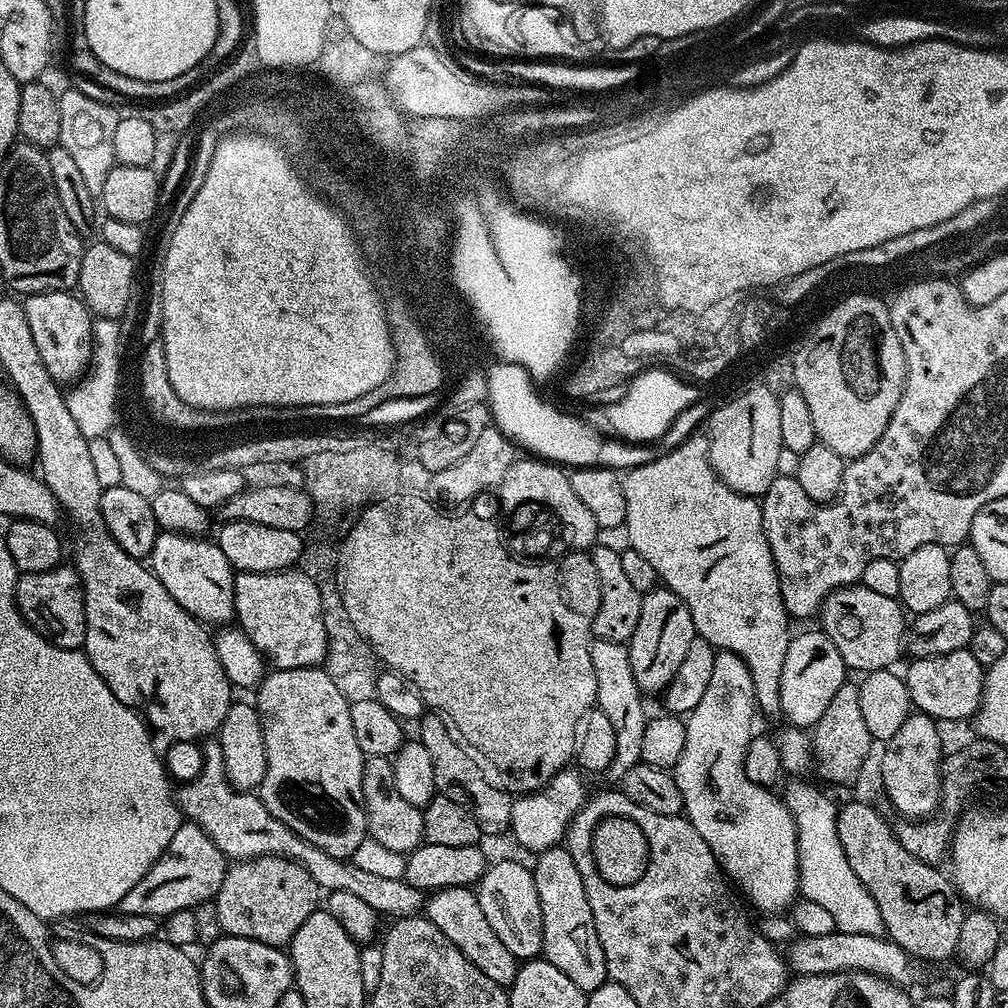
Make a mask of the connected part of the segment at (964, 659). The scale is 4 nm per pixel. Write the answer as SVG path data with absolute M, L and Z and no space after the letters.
M967 648L950 650L941 656L921 656L911 661L908 672L903 673L906 686L910 690L913 709L932 717L937 722L944 720L971 721L980 710L980 700L984 696L985 665L974 658Z

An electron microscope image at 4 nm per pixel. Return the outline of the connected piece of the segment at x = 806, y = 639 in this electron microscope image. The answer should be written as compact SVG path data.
M823 630L816 632L800 632L791 637L786 650L786 662L782 662L782 706L780 711L789 725L803 730L815 728L818 718L830 706L834 694L846 682L846 669L842 654L838 654L838 646L830 642Z

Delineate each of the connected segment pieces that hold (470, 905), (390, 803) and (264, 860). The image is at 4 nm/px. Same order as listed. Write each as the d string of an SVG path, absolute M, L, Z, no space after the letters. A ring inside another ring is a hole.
M471 887L462 888L441 888L439 892L429 895L426 900L426 915L486 978L490 978L495 984L510 986L516 977L518 961L510 950L498 939L498 934L494 934L494 929L490 922L486 922L486 914L482 914L482 906L478 902L475 891Z
M365 756L362 766L362 798L368 815L368 835L381 846L407 854L425 843L424 813L415 808L394 786L392 762L386 756Z
M259 856L253 860L241 860L233 863L229 867L228 871L224 873L222 878L222 886L216 892L214 897L216 905L218 906L218 920L222 922L222 930L225 934L230 936L241 936L242 938L250 938L251 940L257 940L263 944L269 944L275 948L284 948L291 945L294 934L298 934L298 926L302 926L302 922L306 922L306 918L310 918L312 912L317 911L319 902L322 900L322 889L316 885L314 878L310 878L310 874L301 866L298 862L293 860L287 860L284 856Z

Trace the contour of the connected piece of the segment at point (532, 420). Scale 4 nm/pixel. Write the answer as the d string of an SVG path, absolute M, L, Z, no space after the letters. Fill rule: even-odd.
M544 399L540 403L540 408L524 408L524 412L508 412L508 416L500 412L500 420L495 423L495 427L521 449L529 448L532 451L529 453L561 466L627 470L650 462L658 454L657 449L652 449L655 447L651 443L605 438L591 424L581 417L580 420L576 416L567 416L566 413L559 412L552 402Z

